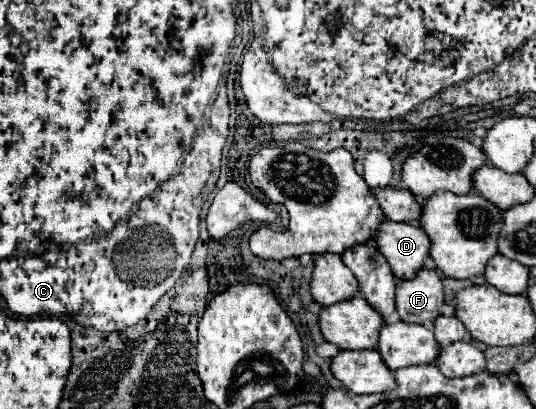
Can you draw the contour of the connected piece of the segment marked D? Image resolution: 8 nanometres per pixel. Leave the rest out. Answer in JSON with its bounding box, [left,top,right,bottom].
[375,222,431,280]

